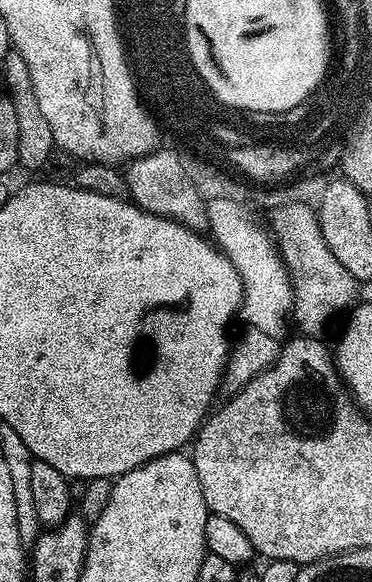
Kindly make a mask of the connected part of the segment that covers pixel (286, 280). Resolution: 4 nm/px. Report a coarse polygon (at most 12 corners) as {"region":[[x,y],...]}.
{"region":[[226,202],[215,242],[240,274],[245,324],[283,340],[292,277]]}

